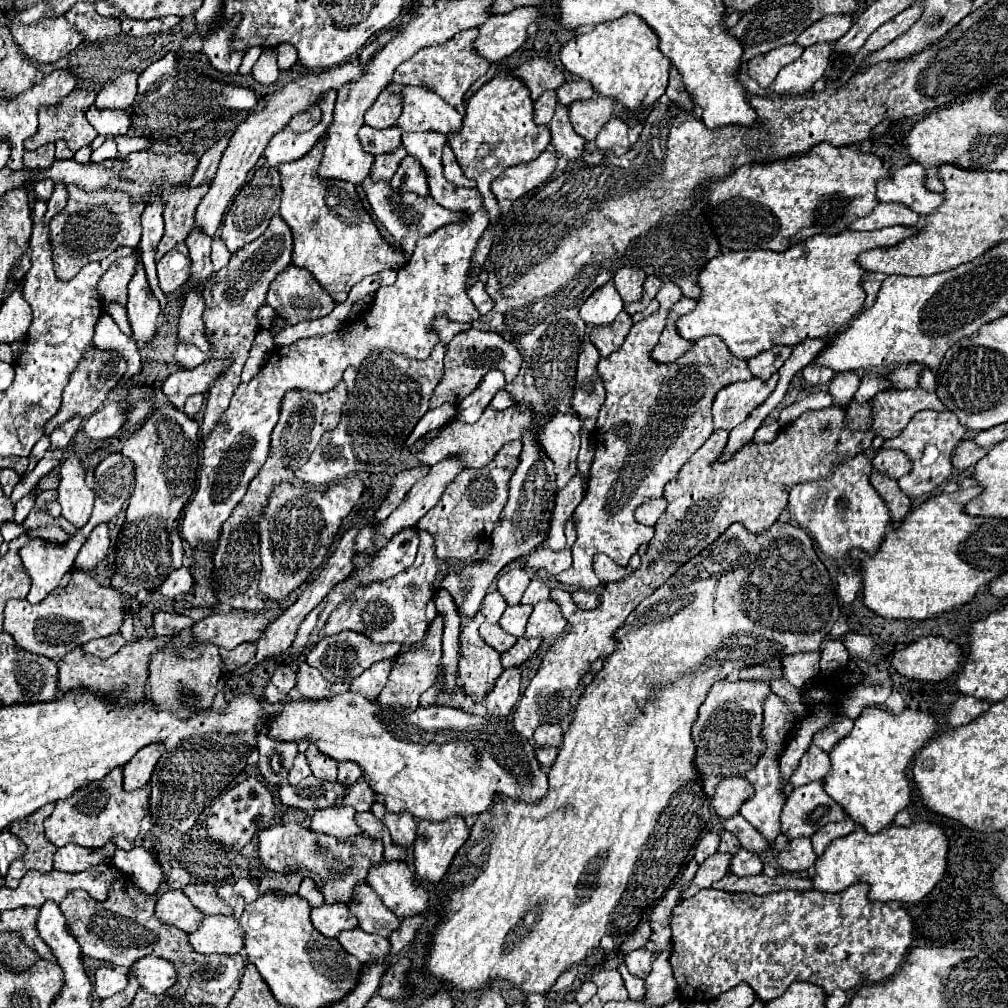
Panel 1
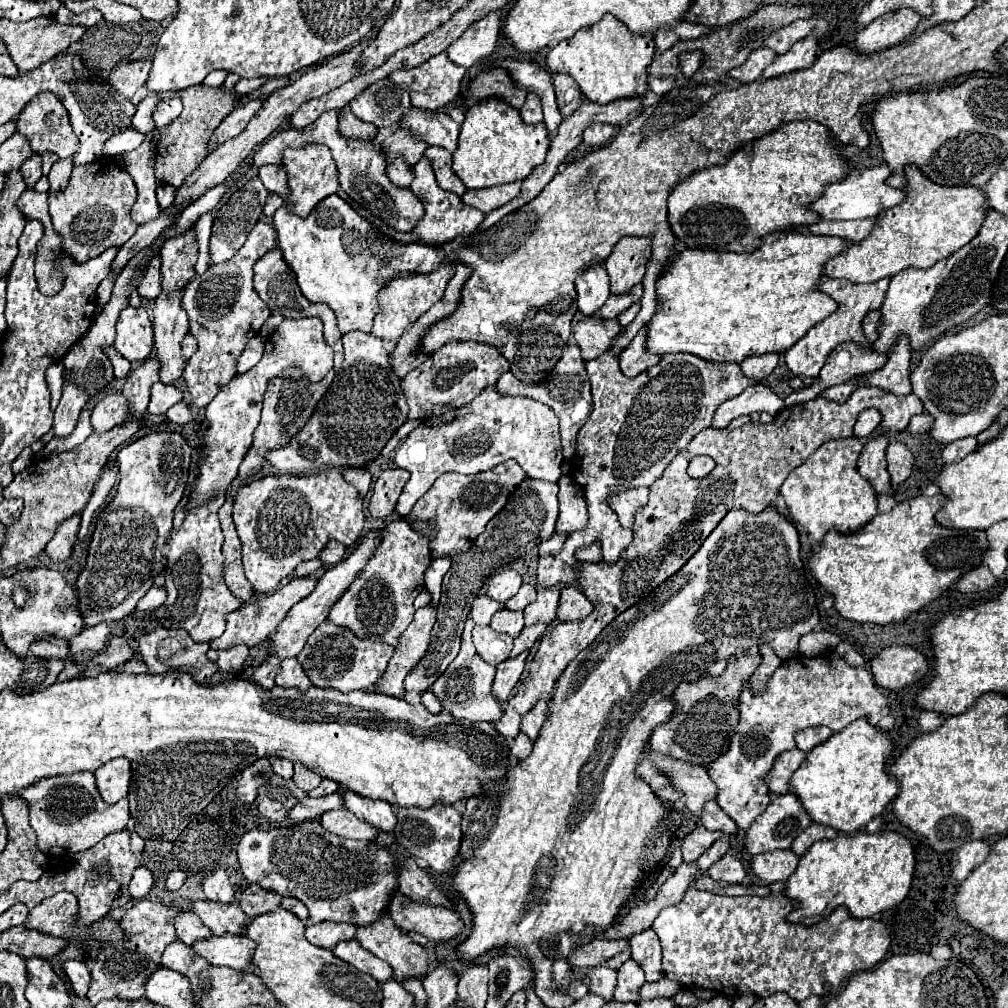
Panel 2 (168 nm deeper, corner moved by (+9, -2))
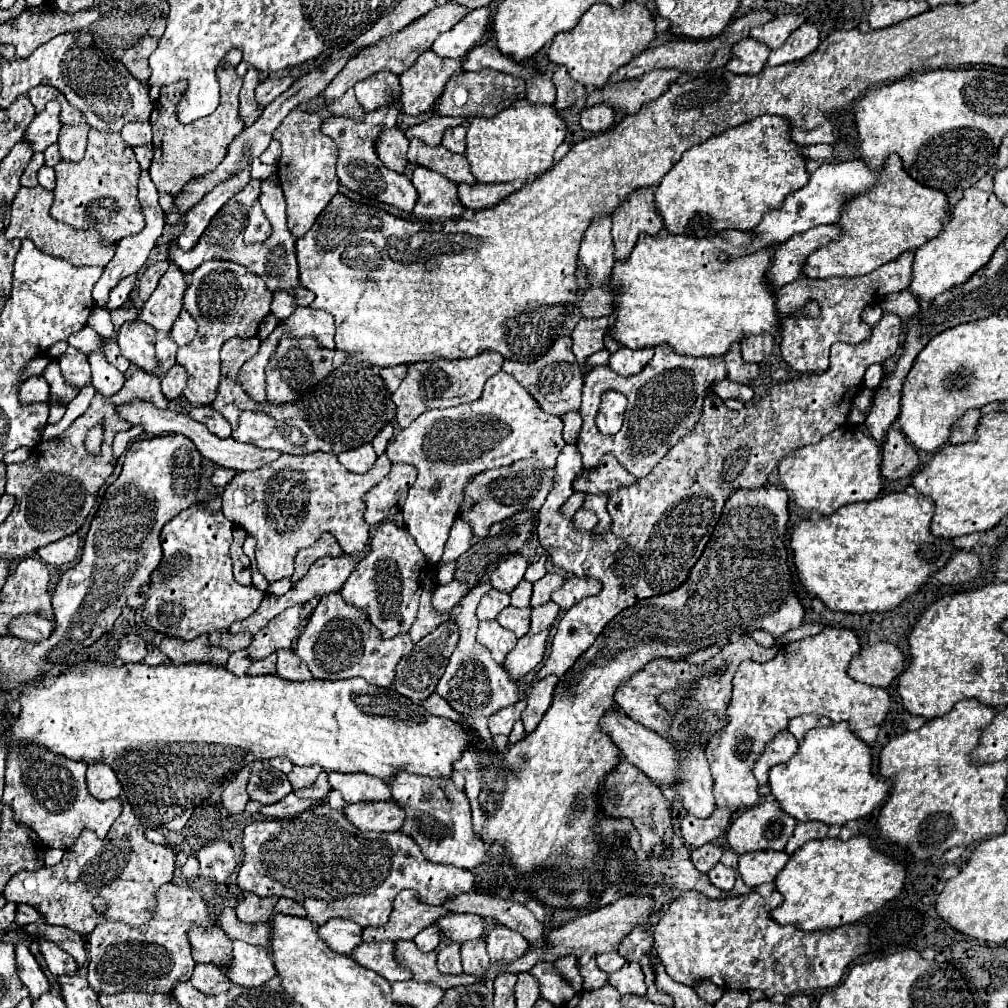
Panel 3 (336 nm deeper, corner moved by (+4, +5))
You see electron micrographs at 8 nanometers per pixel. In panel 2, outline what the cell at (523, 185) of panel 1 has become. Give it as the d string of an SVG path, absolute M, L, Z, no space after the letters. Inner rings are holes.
M522 181L494 185L488 189L470 189L462 195L462 201L470 207L480 209L482 213L490 213L490 211L506 205L508 201L512 201L520 193L520 185L522 185Z

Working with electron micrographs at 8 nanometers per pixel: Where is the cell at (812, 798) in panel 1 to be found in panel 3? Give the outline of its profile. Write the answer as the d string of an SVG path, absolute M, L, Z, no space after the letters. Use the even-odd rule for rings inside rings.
M763 800L741 812L727 830L727 842L737 854L755 850L783 850L797 820L783 814L775 800Z

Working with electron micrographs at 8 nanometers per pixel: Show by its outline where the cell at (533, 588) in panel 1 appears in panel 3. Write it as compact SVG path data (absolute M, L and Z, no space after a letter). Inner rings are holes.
M521 580L521 582L515 586L515 590L511 592L511 606L515 606L515 608L525 608L525 606L529 606L531 592L533 592L533 584L527 582L527 580Z

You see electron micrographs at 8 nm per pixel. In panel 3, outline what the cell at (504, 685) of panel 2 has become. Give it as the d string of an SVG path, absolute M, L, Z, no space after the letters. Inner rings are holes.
M543 630L539 634L523 636L517 640L515 648L507 654L507 660L505 660L505 668L513 678L521 678L533 668L537 668L537 664L545 656L547 636L549 636L549 630Z

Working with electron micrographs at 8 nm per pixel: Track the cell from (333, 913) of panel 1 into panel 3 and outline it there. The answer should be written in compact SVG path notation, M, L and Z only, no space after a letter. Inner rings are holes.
M331 918L317 932L327 942L327 946L331 946L331 950L335 950L339 954L347 954L347 956L351 956L351 952L363 942L361 928L351 920Z

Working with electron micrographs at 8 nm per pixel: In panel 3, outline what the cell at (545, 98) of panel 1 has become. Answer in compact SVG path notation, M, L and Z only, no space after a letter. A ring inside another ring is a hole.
M535 76L527 80L527 100L531 104L553 104L555 102L555 86L551 78Z

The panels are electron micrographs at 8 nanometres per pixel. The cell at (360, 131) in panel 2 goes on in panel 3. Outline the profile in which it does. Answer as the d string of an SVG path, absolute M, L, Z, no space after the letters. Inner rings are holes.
M349 88L341 98L327 102L327 110L329 110L333 116L347 116L347 118L357 118L357 120L361 120L361 118L365 116L365 110L363 110L363 106L357 102L353 88Z

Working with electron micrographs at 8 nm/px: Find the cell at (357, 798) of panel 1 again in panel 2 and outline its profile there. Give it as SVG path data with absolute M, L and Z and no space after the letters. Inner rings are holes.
M336 791L332 795L324 795L324 797L306 797L302 801L298 801L298 805L290 811L290 819L300 823L300 821L308 821L308 819L314 819L314 817L320 817L322 813L330 811L330 809L340 809L344 807L342 803L342 795Z

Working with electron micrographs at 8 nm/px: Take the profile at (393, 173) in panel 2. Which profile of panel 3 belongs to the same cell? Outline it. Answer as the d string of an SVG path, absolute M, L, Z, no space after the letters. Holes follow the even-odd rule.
M387 128L387 130L379 132L375 142L377 142L375 152L381 158L381 162L387 168L403 174L403 170L407 166L405 154L407 154L407 146L409 146L405 134L399 128Z

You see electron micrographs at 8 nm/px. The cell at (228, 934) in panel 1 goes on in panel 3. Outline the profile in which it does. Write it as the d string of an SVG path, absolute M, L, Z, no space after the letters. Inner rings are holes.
M233 942L233 964L227 976L233 984L245 988L259 988L275 976L275 964L269 958L267 948L251 946L245 942Z

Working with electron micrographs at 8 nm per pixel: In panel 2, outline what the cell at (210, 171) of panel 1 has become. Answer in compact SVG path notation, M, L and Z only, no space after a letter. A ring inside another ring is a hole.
M250 101L244 107L234 109L224 121L222 127L218 127L218 131L214 133L214 149L218 147L218 143L226 143L226 139L234 139L234 135L238 135L240 131L244 131L246 123L254 117L254 113L262 107L262 101Z

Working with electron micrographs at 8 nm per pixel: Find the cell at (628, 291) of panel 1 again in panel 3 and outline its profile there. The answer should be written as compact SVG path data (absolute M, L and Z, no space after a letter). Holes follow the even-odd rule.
M641 188L631 192L619 208L613 212L613 240L615 256L625 260L635 248L639 234L659 234L663 220L653 206L653 188Z

